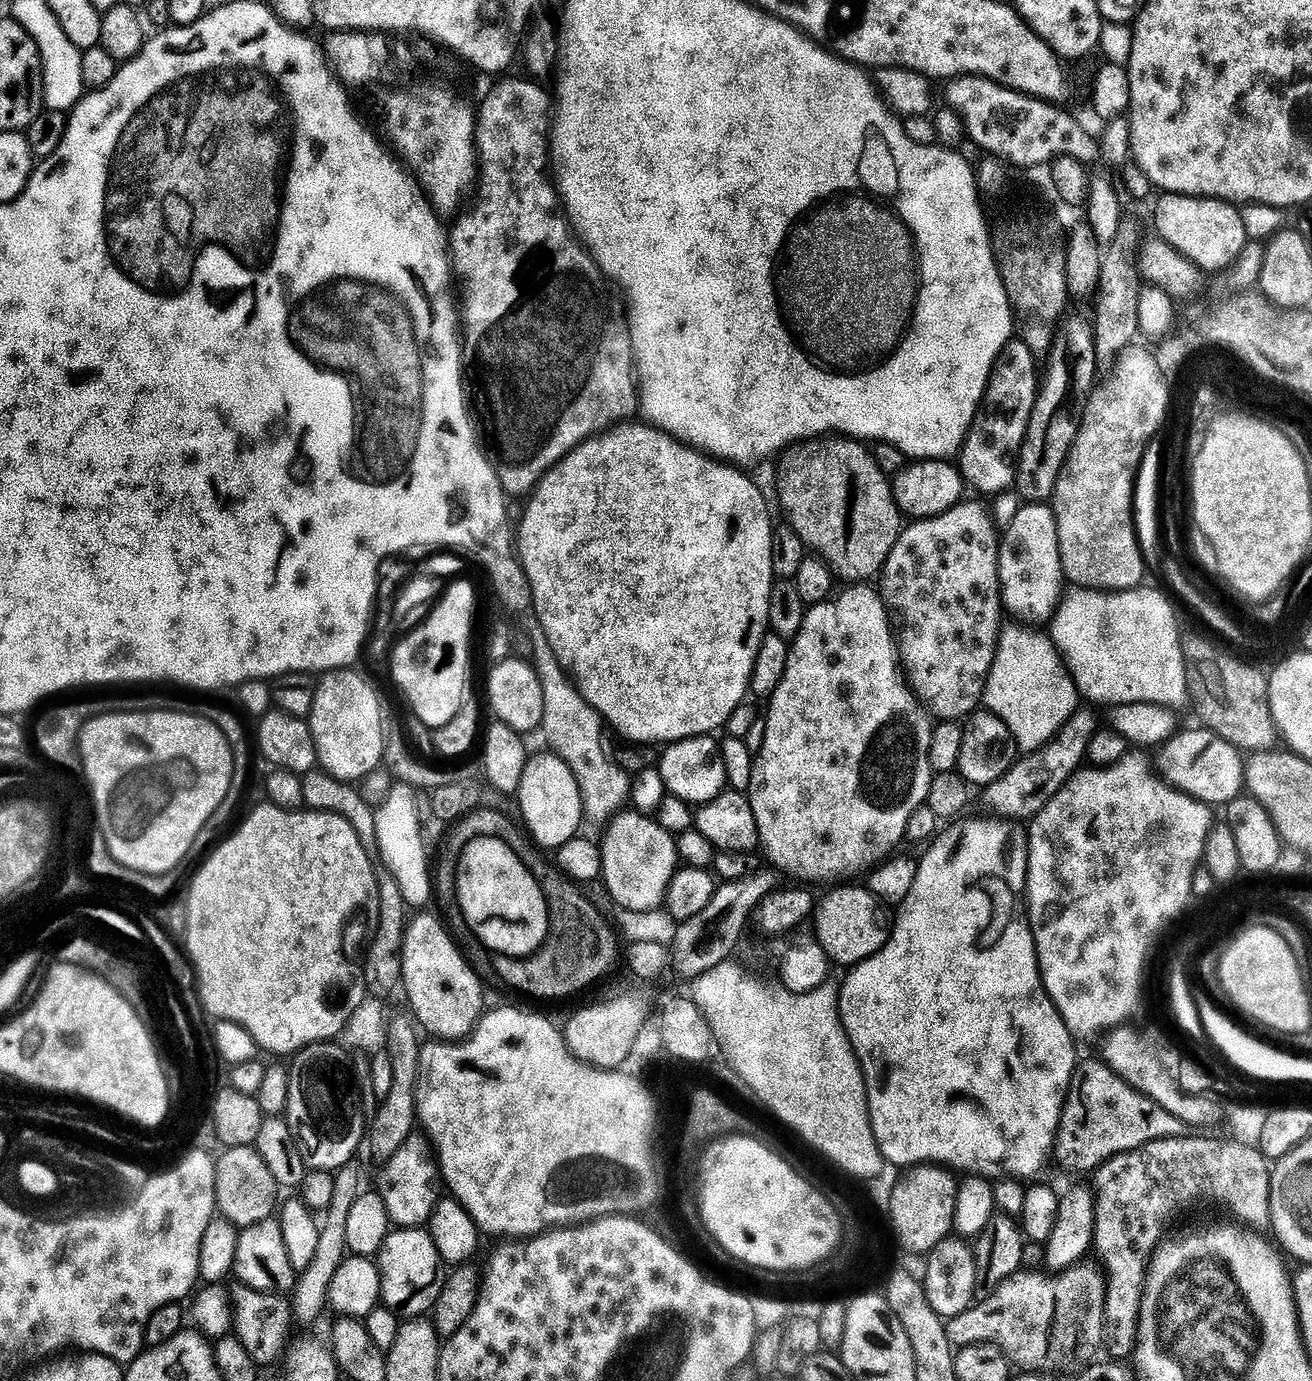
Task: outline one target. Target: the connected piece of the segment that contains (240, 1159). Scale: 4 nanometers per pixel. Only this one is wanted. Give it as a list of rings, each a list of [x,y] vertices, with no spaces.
[[[255,1147],[224,1148],[221,1153],[221,1156],[215,1157],[216,1173],[213,1184],[213,1194],[216,1196],[215,1211],[220,1216],[224,1215],[223,1219],[227,1223],[240,1230],[269,1219],[278,1204],[278,1201],[276,1202],[278,1185],[276,1179],[266,1170],[266,1164],[256,1153]]]

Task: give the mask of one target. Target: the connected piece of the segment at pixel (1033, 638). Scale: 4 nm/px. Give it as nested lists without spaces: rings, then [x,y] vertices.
[[[1008,628],[996,644],[996,657],[992,660],[992,669],[988,672],[988,681],[984,684],[983,707],[998,717],[1006,725],[1013,741],[1024,747],[1025,753],[1043,748],[1049,740],[1060,732],[1061,728],[1077,715],[1076,707],[1082,704],[1082,697],[1072,679],[1061,655],[1047,635],[1039,636],[1028,628]]]

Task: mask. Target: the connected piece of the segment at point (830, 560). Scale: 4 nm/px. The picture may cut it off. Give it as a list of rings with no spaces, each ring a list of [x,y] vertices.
[[[812,438],[789,447],[792,449],[781,458],[776,468],[776,496],[784,511],[783,519],[805,549],[821,556],[844,582],[864,582],[875,577],[884,567],[884,559],[894,543],[892,512],[897,511],[897,506],[886,491],[885,482],[880,481],[880,468],[875,458],[864,449],[867,447],[859,439],[824,439],[828,438]]]

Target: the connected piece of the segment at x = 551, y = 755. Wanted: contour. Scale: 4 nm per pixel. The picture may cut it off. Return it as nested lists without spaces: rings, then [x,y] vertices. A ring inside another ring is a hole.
[[[551,750],[543,751],[525,759],[524,773],[520,778],[520,787],[514,793],[514,800],[518,805],[518,814],[520,810],[520,816],[524,819],[523,827],[527,835],[541,849],[557,850],[576,838],[581,831],[579,828],[580,819],[584,816],[584,800],[574,774],[562,762],[562,758]]]

